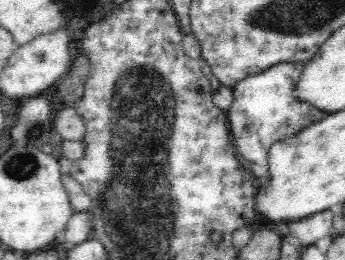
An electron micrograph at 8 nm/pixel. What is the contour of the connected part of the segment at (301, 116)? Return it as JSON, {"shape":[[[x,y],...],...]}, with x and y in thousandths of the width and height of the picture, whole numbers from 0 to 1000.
{"shape":[[[820,242],[774,262],[751,285],[728,285],[675,331],[678,385],[655,427],[661,485],[684,585],[707,627],[707,646],[739,681],[780,685],[777,588],[797,550],[872,508],[899,477],[948,454],[951,435],[901,408],[893,392],[855,381],[849,335],[872,308],[884,242]]]}

